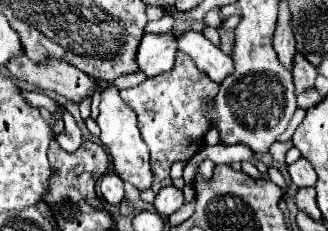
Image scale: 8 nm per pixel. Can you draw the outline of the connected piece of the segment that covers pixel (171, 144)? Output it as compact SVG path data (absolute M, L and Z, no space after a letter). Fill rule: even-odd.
M178 52L176 64L170 72L148 78L136 88L120 90L120 98L138 116L138 128L150 148L152 172L156 178L170 178L170 166L174 160L188 160L202 148L202 140L210 130L210 120L202 100L214 98L218 88L220 86L216 82L212 82L202 70L196 68L192 58L188 58L184 52Z

